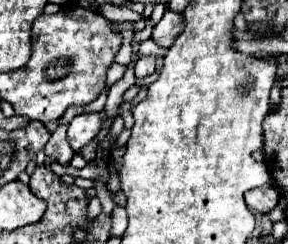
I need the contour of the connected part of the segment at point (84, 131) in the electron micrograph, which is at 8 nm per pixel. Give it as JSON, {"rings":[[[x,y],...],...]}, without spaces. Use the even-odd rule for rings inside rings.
{"rings":[[[82,113],[82,115],[74,117],[68,127],[68,141],[70,141],[72,149],[78,151],[84,145],[88,145],[98,135],[100,127],[102,127],[102,121],[100,121],[98,113]]]}

